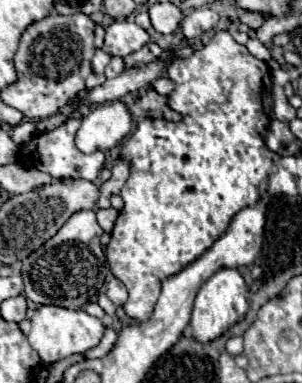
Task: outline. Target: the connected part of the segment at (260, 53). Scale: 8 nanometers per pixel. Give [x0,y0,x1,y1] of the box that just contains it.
[246,39,272,63]

